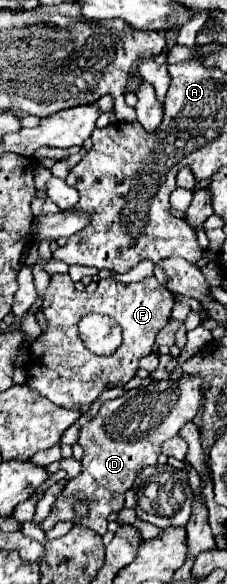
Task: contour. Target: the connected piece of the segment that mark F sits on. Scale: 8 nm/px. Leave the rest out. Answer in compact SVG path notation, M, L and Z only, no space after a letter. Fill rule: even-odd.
M69 273L51 275L51 283L43 295L43 313L47 329L31 343L25 371L29 373L27 385L39 395L47 397L57 407L77 409L81 415L89 411L97 397L113 387L123 387L139 369L139 359L151 355L157 333L169 323L173 293L165 291L151 275L139 283L119 283L115 279L101 279L93 293L77 291ZM101 313L113 317L123 329L123 345L109 357L97 357L85 349L77 337L77 323L81 315Z

